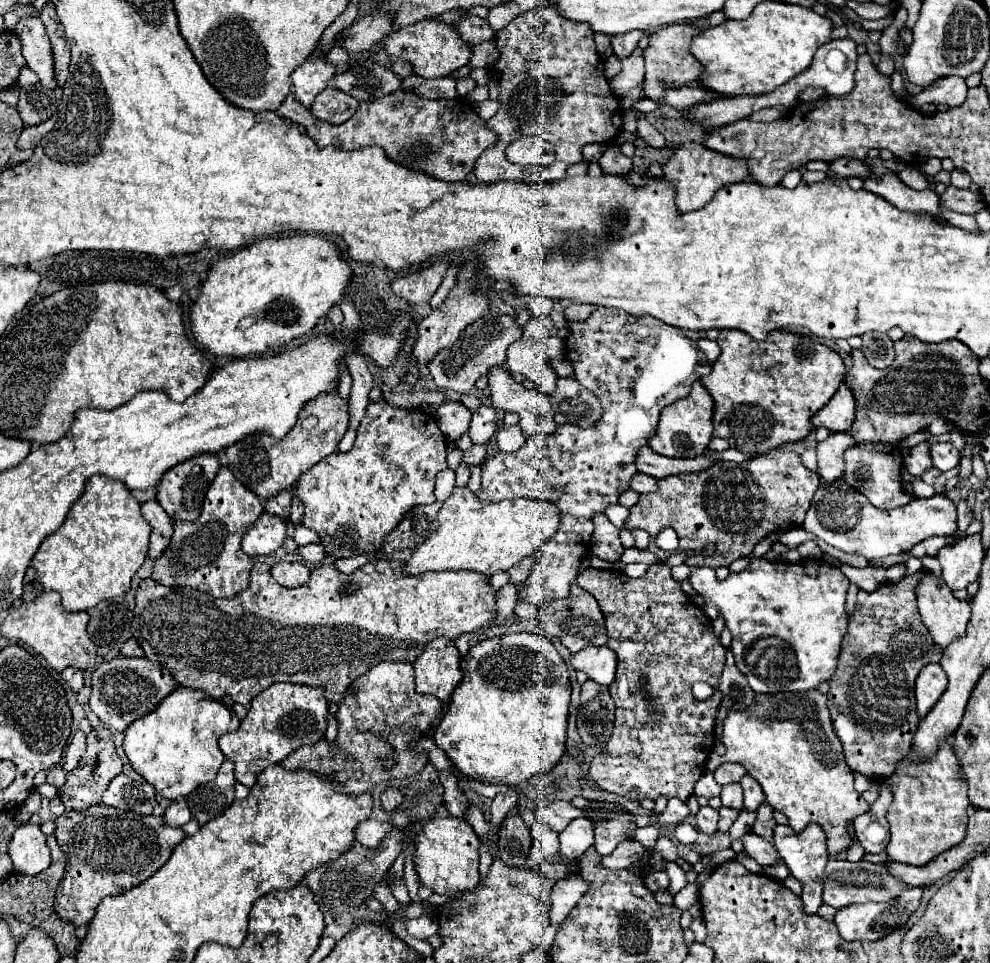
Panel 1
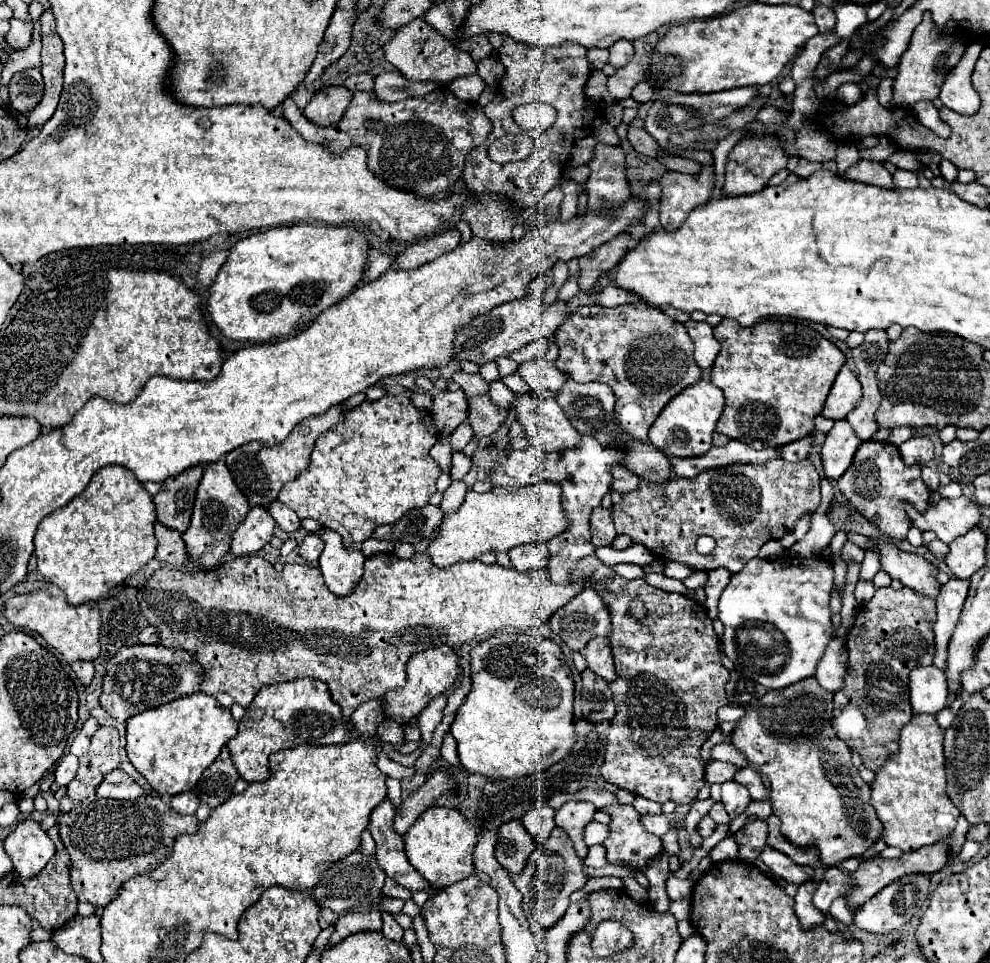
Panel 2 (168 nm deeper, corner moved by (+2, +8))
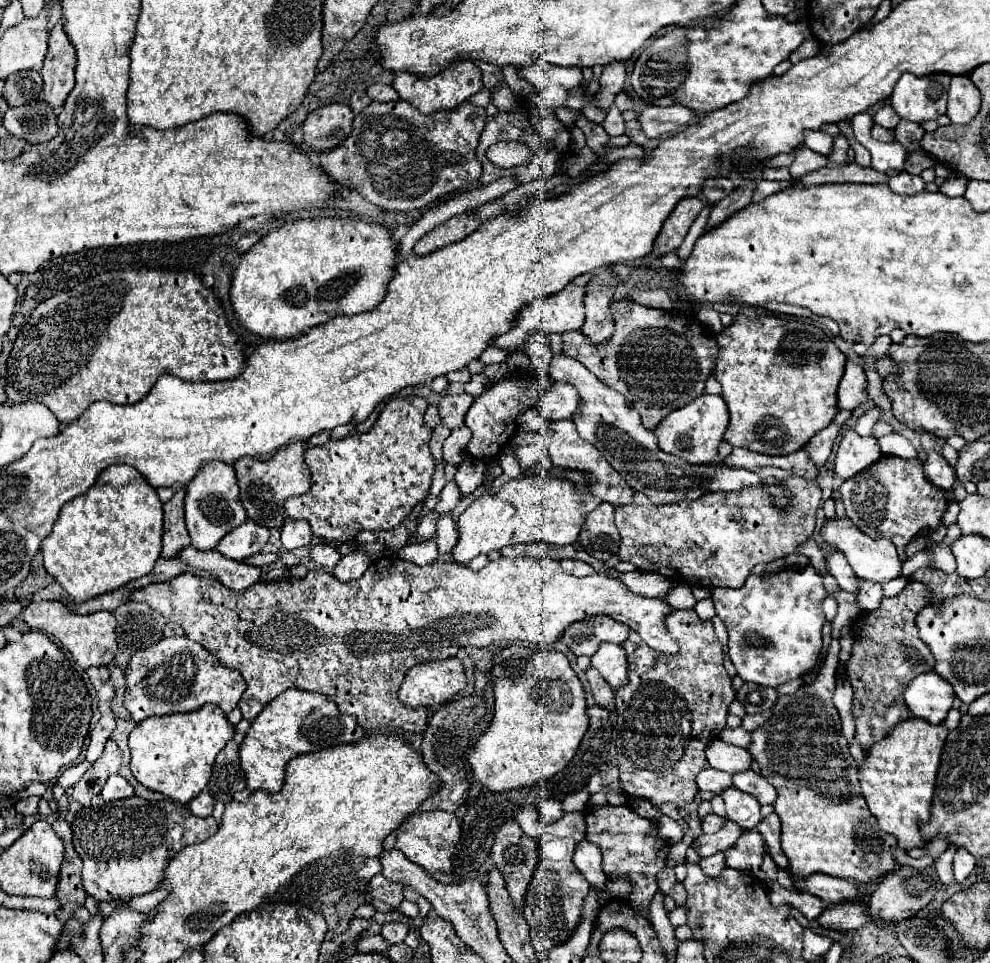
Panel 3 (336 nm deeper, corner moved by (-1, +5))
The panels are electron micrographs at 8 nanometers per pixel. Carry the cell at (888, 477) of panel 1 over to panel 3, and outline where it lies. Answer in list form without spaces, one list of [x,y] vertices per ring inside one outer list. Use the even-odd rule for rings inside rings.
[[[882,455],[882,461],[876,461],[870,465],[870,469],[846,479],[840,485],[840,495],[848,519],[852,519],[854,525],[874,539],[880,535],[892,539],[902,561],[906,559],[906,543],[920,531],[936,527],[946,511],[946,495],[924,477],[922,461],[902,459],[896,455]]]

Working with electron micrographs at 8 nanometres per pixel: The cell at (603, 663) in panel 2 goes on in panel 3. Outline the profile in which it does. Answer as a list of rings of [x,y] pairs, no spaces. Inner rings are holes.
[[[602,643],[598,647],[598,651],[590,657],[592,667],[600,671],[600,675],[608,681],[610,687],[618,689],[622,685],[628,683],[628,675],[626,675],[626,653],[620,645],[614,643]]]

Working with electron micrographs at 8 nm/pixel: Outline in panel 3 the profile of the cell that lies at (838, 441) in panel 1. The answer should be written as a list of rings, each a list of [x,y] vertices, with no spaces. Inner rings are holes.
[[[854,429],[842,433],[842,441],[834,461],[834,473],[842,479],[850,479],[862,469],[870,467],[882,455],[876,437],[860,437]]]

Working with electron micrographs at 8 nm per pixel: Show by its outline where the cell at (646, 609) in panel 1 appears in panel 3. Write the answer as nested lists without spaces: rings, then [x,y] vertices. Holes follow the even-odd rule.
[[[674,609],[670,615],[666,615],[666,629],[680,645],[674,657],[666,657],[666,653],[654,653],[654,649],[650,649],[634,631],[630,631],[628,641],[622,643],[628,657],[628,683],[616,691],[616,747],[620,787],[626,795],[648,799],[654,805],[674,803],[676,807],[684,807],[692,803],[698,793],[696,775],[708,767],[704,749],[712,737],[720,735],[726,725],[728,707],[734,701],[734,687],[722,665],[722,645],[710,619],[702,621],[694,609]]]

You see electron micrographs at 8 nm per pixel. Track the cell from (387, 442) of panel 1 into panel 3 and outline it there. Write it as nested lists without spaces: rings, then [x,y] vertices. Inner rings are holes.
[[[392,397],[376,423],[366,433],[350,433],[342,439],[328,439],[328,443],[312,447],[306,451],[306,465],[312,471],[312,489],[298,497],[288,497],[284,503],[286,515],[292,519],[306,519],[312,527],[312,533],[332,543],[350,543],[360,531],[380,531],[394,529],[410,515],[412,507],[424,503],[432,483],[434,457],[428,447],[432,429],[424,423],[426,399],[422,397]]]

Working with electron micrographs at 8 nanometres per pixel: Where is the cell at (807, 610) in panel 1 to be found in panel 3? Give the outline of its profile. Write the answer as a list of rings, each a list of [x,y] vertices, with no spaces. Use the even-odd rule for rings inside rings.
[[[812,565],[772,575],[750,575],[740,589],[714,589],[712,601],[728,629],[728,653],[738,675],[772,689],[806,675],[822,651],[824,599],[824,577]]]

